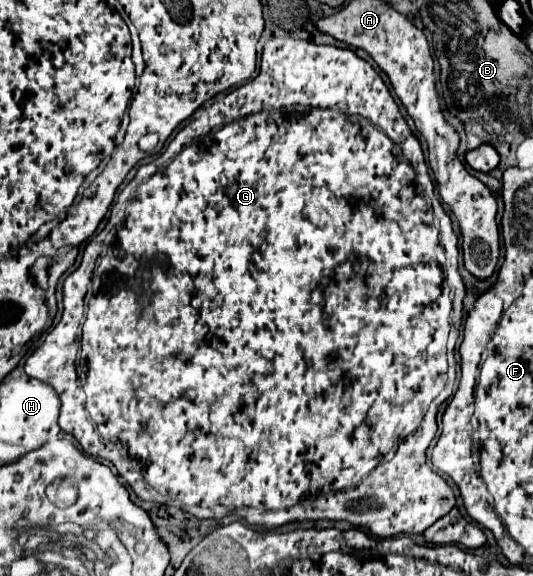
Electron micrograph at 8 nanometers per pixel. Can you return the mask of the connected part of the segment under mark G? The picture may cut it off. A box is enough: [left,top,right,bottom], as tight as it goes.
[25,37,466,537]

